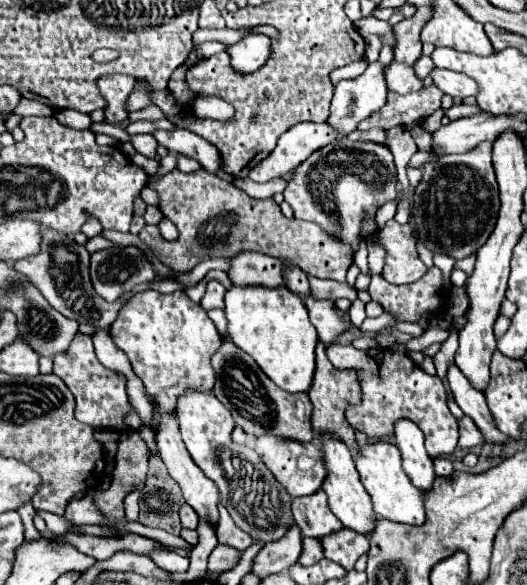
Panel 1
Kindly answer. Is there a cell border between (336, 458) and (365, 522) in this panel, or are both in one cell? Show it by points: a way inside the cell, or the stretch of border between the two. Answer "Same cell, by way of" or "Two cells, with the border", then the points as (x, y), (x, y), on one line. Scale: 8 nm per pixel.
Same cell, by way of (349, 490)

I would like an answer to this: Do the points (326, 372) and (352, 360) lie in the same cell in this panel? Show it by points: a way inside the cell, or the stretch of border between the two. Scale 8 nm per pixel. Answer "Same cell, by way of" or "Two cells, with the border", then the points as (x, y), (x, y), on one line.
Two cells, with the border (326, 347), (327, 358), (335, 368), (355, 371), (358, 376), (361, 401), (360, 404), (349, 404), (345, 408), (345, 418), (348, 423)

